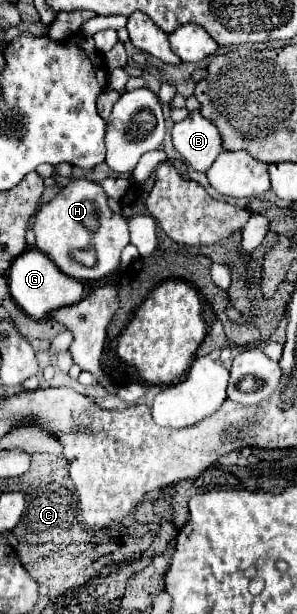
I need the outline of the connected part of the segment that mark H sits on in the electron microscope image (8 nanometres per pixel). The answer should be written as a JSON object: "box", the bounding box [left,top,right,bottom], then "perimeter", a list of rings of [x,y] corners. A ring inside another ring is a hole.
{"box":[33,178,129,280],"perimeter":[[[87,178],[71,180],[49,204],[41,206],[33,220],[33,232],[37,238],[37,248],[63,274],[75,280],[99,280],[115,272],[121,264],[121,250],[129,244],[127,220],[109,208],[105,190]],[[81,250],[91,250],[95,262],[83,264],[81,258],[77,258]]]}

